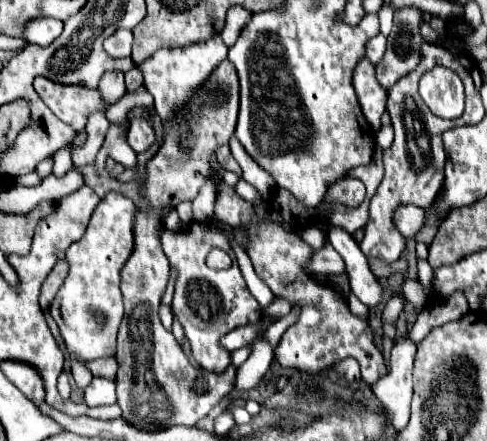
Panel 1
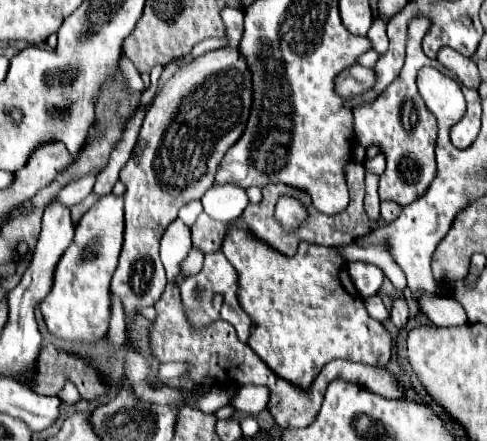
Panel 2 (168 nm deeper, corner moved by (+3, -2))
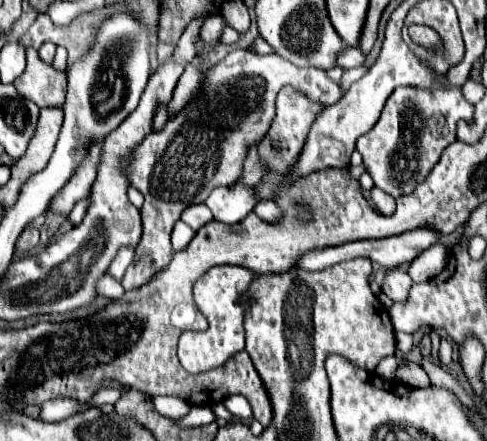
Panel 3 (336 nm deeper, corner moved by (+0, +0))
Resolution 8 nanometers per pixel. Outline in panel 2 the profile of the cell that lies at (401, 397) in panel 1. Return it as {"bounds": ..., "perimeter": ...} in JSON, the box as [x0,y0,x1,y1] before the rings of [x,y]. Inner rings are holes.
{"bounds":[391,297,409,331],"perimeter":[[[399,297],[399,299],[395,299],[395,301],[393,301],[393,309],[391,309],[391,321],[393,321],[393,323],[395,323],[395,327],[401,331],[401,329],[405,329],[407,319],[409,319],[407,303],[405,303],[405,299],[403,299],[403,297]]]}

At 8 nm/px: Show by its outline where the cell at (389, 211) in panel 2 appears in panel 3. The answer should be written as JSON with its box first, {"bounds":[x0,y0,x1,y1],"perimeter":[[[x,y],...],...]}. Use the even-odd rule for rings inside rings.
{"bounds":[370,187,396,215],"perimeter":[[[374,187],[374,189],[370,191],[370,199],[374,201],[376,209],[378,209],[382,215],[390,215],[390,213],[396,209],[396,203],[394,203],[394,199],[392,199],[390,195],[386,195],[384,191],[380,191],[378,187]]]}

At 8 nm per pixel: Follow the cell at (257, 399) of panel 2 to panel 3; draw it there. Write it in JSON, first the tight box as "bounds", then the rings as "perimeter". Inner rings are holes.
{"bounds":[224,395,252,419],"perimeter":[[[228,395],[224,399],[224,407],[238,419],[252,419],[252,407],[242,395]]]}

